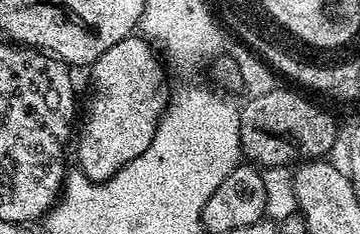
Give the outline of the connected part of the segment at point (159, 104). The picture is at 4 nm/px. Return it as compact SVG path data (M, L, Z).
M134 33L128 35L123 41L111 45L103 53L103 57L96 59L91 65L93 71L93 100L89 103L89 116L85 119L85 136L78 138L77 159L79 169L93 183L104 183L111 178L123 165L135 161L139 153L143 153L151 145L161 124L161 117L171 102L171 90L165 80L165 71L157 60L154 44L148 38Z

